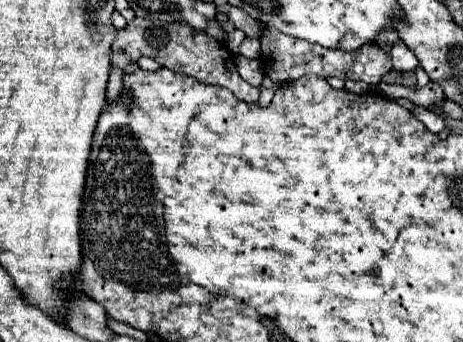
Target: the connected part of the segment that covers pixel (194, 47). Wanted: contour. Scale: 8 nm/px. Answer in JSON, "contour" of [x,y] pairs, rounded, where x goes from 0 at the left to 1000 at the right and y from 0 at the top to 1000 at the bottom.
{"contour":[[[302,50],[285,56],[268,85],[251,91],[251,114],[242,126],[242,190],[268,196],[276,184],[294,184],[302,167],[328,167],[341,184],[350,184],[350,196],[363,196],[371,208],[393,208],[397,219],[410,219],[410,225],[428,231],[432,243],[488,254],[514,289],[523,289],[531,301],[557,295],[562,260],[544,254],[514,219],[501,155],[492,155],[492,143],[479,126],[471,126],[467,114],[449,108],[445,96],[423,96],[406,73],[371,67],[371,73],[346,85],[341,73],[333,73],[333,61],[307,61]]]}

